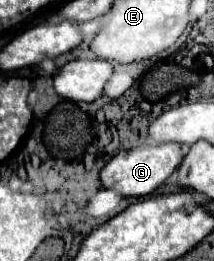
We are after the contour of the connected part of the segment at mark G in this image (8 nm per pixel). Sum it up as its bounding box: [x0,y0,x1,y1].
[99,143,183,197]

